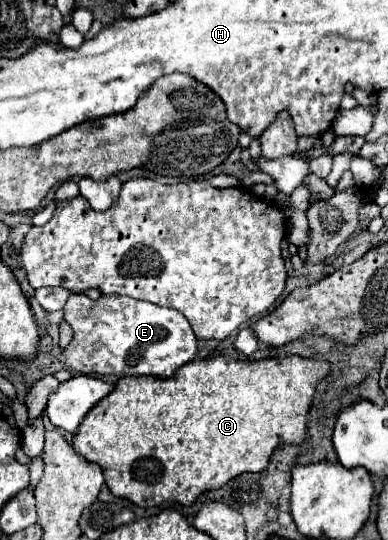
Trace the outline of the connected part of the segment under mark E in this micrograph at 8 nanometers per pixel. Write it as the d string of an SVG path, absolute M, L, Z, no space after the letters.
M73 294L65 304L65 320L73 328L73 340L63 348L59 364L77 374L93 376L157 376L171 378L183 364L191 362L197 354L197 338L187 322L187 318L171 308L163 308L151 302L133 300L129 296L109 296L103 294L99 300L89 300L85 294Z

